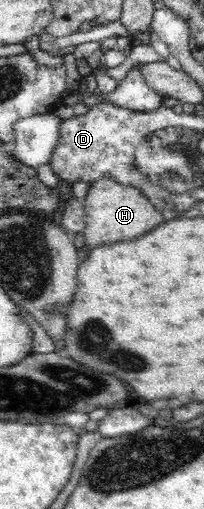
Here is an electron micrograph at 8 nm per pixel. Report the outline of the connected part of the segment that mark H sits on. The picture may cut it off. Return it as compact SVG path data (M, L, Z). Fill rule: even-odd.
M102 177L87 187L86 198L83 200L85 208L83 234L85 244L90 248L106 242L122 242L122 240L138 238L164 222L162 213L158 212L150 199L134 186L122 185L110 177Z

